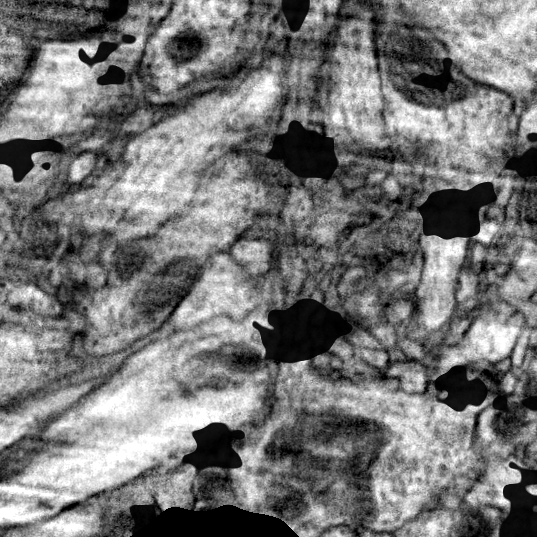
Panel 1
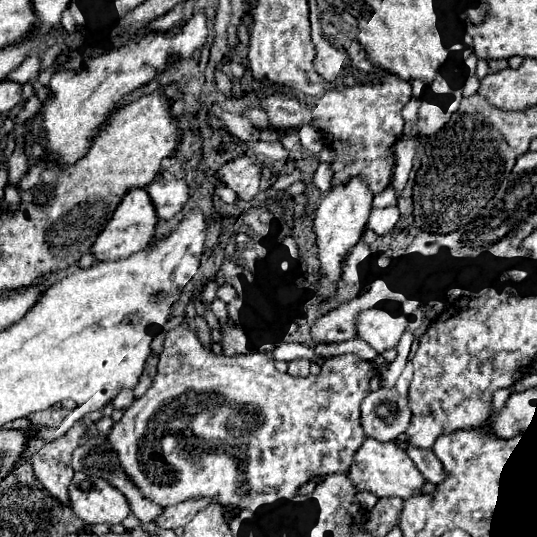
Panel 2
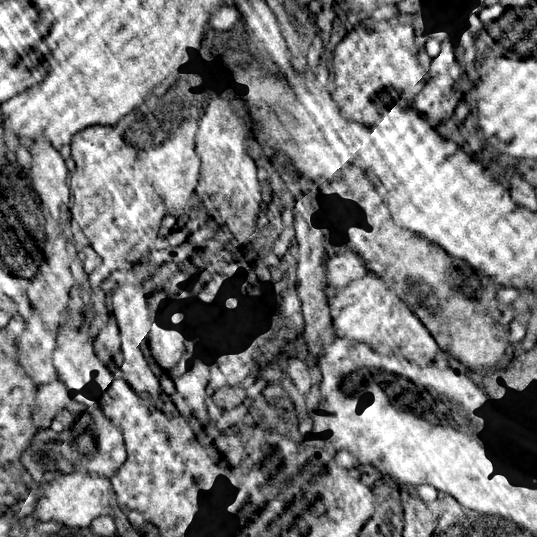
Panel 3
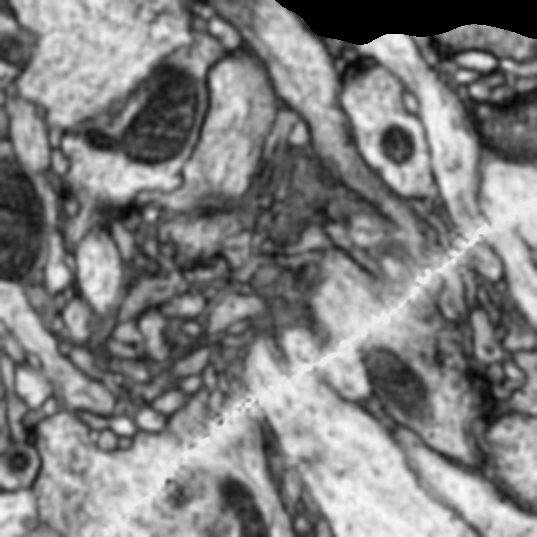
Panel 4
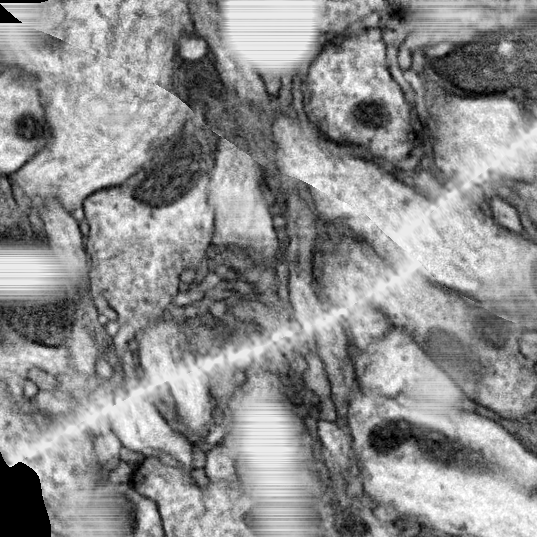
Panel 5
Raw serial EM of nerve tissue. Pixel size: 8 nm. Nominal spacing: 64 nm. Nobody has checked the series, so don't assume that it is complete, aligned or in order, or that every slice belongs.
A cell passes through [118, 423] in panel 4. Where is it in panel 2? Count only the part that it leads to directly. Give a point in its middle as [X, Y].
[286, 352]

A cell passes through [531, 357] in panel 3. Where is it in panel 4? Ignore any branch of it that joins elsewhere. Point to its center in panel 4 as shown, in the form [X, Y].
[535, 465]

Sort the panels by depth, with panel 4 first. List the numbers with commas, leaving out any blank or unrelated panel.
4, 2, 1, 5, 3

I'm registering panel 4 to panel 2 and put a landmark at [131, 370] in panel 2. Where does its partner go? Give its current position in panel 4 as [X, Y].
[287, 466]

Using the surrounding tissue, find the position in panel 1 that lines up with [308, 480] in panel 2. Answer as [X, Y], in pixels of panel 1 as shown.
[429, 495]

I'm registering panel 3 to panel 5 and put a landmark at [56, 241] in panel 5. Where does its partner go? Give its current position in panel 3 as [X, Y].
[40, 175]

